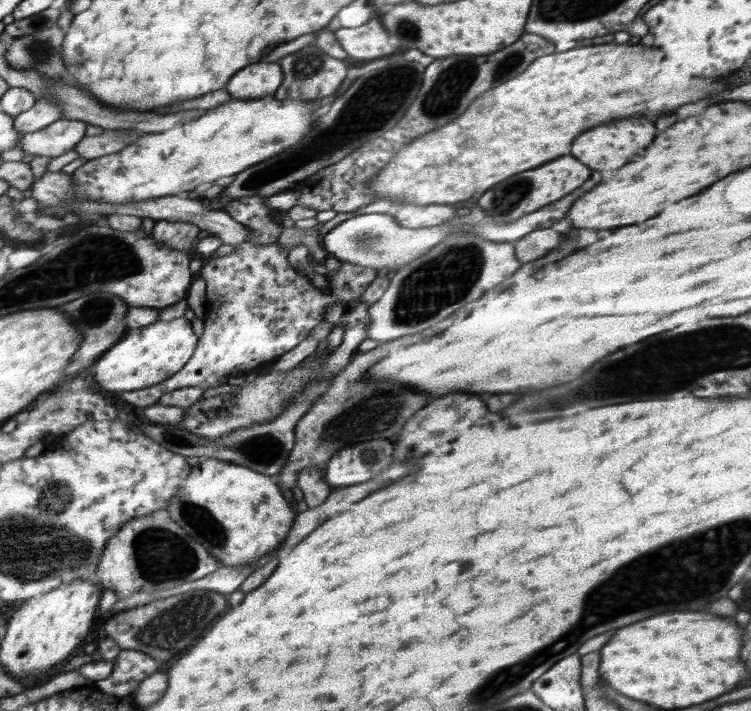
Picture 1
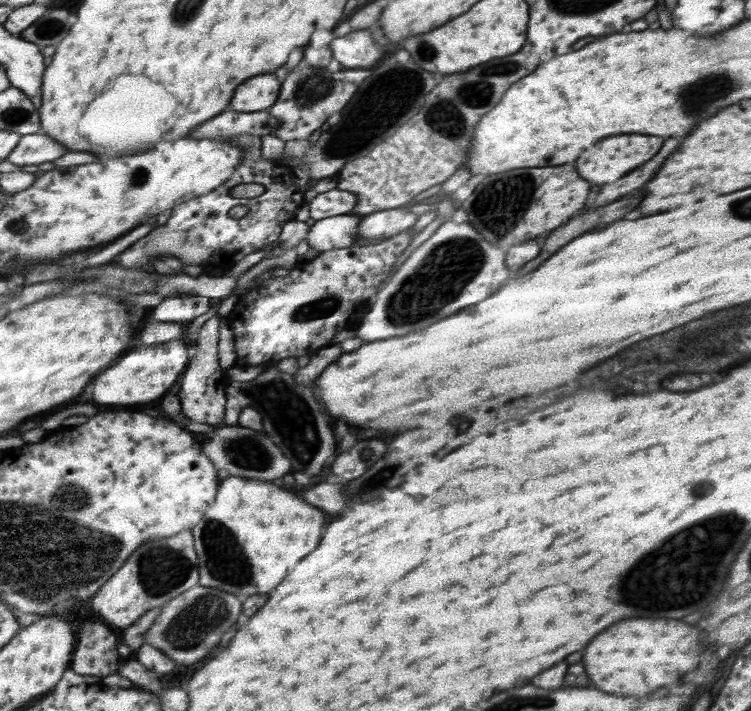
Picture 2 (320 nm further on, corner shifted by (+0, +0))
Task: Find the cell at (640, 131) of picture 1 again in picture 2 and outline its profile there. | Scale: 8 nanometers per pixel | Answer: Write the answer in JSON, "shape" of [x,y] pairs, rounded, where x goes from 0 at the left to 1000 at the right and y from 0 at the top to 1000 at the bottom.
{"shape":[[[823,188],[815,194],[804,194],[770,219],[767,239],[770,239],[770,245],[775,245],[775,250],[780,250],[791,259],[818,256],[818,253],[828,250],[831,245],[836,245],[839,239],[850,236],[852,231],[863,228],[871,217],[876,217],[876,211],[881,208],[881,200],[884,200],[881,194],[855,191],[855,188]]]}

